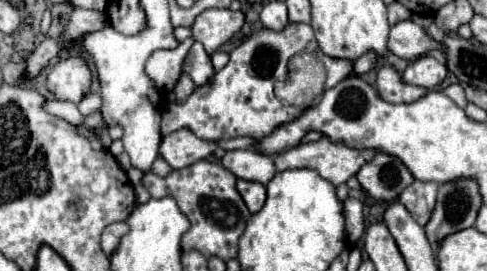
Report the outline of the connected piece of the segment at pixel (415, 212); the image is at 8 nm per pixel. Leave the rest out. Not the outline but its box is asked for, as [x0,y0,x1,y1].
[400,181,438,225]

